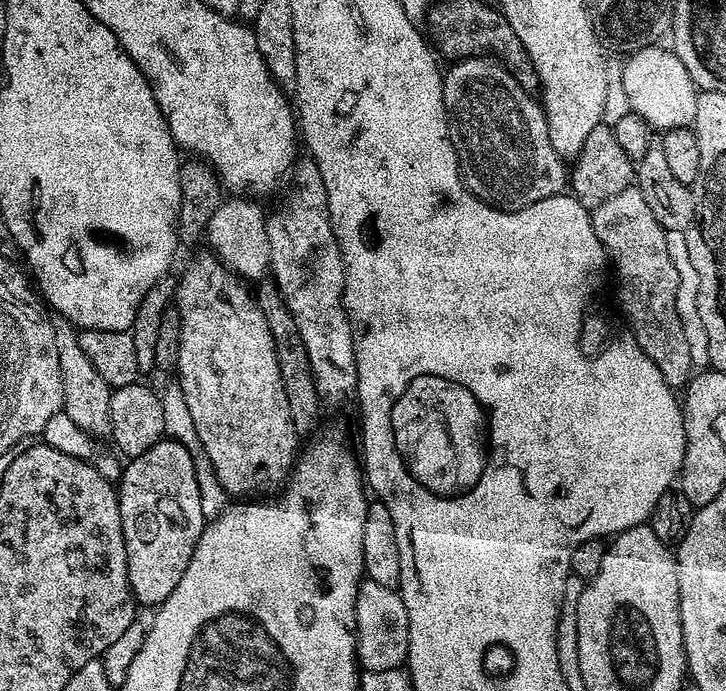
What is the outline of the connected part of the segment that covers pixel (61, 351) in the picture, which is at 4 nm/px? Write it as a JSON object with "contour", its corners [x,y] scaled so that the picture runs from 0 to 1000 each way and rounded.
{"contour":[[[87,460],[72,463],[74,495],[80,501],[80,530],[85,535],[85,570],[88,572],[87,596],[91,605],[107,611],[113,622],[128,634],[147,632],[153,627],[152,579],[156,562],[135,541],[129,524],[118,518],[113,508],[106,476]]]}

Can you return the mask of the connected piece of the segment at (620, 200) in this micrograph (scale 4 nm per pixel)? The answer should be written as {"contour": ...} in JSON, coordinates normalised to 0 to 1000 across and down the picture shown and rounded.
{"contour":[[[868,269],[862,275],[846,281],[846,287],[835,287],[824,300],[814,302],[815,326],[818,339],[832,357],[840,378],[842,392],[848,392],[848,434],[854,438],[854,452],[865,462],[865,475],[871,479],[869,491],[906,530],[912,538],[912,547],[928,564],[937,564],[946,557],[956,534],[950,518],[950,501],[945,495],[942,482],[944,465],[937,463],[937,452],[931,447],[931,421],[937,417],[937,394],[926,378],[926,365],[920,360],[921,337],[915,334],[913,327],[901,315],[901,304],[895,304],[890,287],[884,287],[884,275]]]}

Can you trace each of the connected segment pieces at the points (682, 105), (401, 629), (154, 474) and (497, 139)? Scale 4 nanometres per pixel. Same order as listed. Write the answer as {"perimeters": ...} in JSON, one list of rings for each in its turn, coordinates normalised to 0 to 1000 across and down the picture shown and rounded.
{"perimeters":[[[[915,67],[882,69],[869,77],[860,93],[860,106],[851,110],[866,142],[869,161],[876,162],[899,187],[946,185],[959,178],[961,129],[939,96],[931,77]]],[[[514,838],[497,841],[489,871],[490,946],[500,971],[528,971],[552,967],[561,959],[563,944],[563,894],[559,874],[550,855],[521,848]]],[[[225,634],[207,645],[198,657],[178,664],[169,673],[163,696],[163,716],[168,744],[168,773],[174,784],[176,841],[189,876],[218,877],[229,871],[229,865],[234,865],[251,831],[256,831],[256,819],[262,819],[267,790],[273,790],[273,779],[281,770],[284,754],[278,744],[273,696],[269,692],[269,666],[270,660],[256,645],[242,637]]],[[[676,80],[643,81],[610,106],[612,152],[639,266],[661,289],[698,307],[778,276],[785,249],[758,211],[748,155]]]]}

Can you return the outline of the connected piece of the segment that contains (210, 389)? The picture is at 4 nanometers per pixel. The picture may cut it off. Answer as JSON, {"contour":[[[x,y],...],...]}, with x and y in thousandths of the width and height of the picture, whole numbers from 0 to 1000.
{"contour":[[[285,369],[262,378],[248,405],[245,399],[240,417],[240,444],[248,452],[249,475],[248,505],[240,533],[242,538],[248,537],[245,557],[267,605],[275,654],[288,666],[300,698],[315,719],[353,721],[360,715],[379,713],[395,696],[410,660],[410,627],[405,605],[399,605],[399,588],[394,583],[377,489],[353,440],[351,427],[318,388],[296,369]]]}

